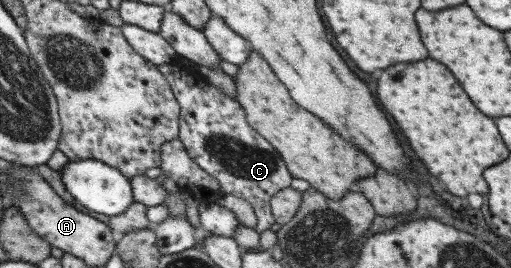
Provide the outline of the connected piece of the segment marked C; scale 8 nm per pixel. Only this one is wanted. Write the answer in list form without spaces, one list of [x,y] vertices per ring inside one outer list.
[[[168,62],[157,65],[157,67],[170,85],[174,98],[179,104],[177,139],[182,143],[190,160],[193,160],[204,172],[212,176],[224,194],[246,200],[252,207],[257,220],[257,225],[253,229],[257,233],[267,231],[274,223],[269,207],[270,197],[280,189],[288,187],[292,179],[292,175],[287,171],[280,155],[246,122],[242,107],[233,98],[227,97],[220,88],[214,88],[204,80],[202,80],[202,88],[200,88],[200,84],[196,88],[194,74],[178,64]]]

